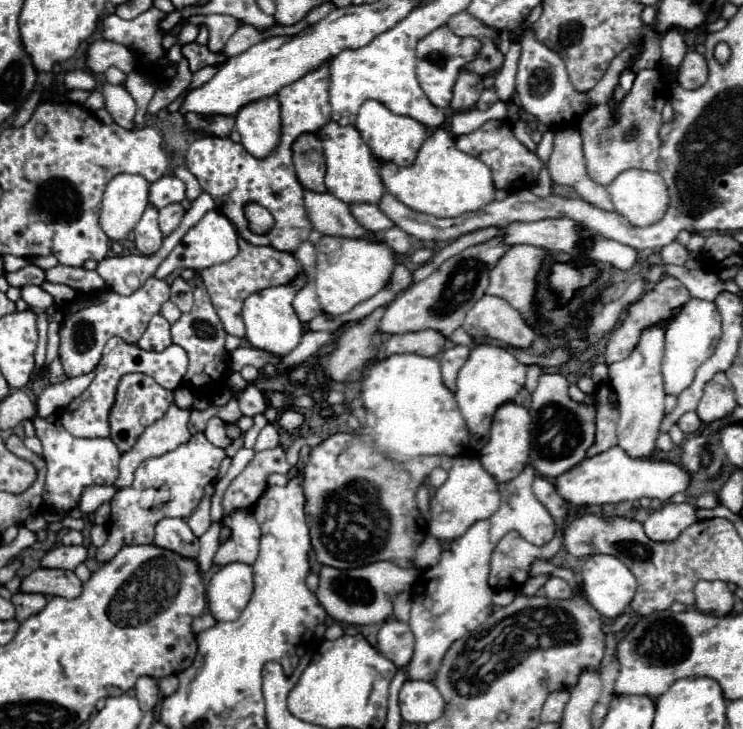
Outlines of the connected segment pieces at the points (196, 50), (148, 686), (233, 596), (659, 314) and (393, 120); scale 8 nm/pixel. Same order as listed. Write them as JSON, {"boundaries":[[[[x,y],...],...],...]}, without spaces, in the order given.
{"boundaries":[[[[198,42],[184,44],[182,56],[188,60],[190,72],[198,72],[204,66],[222,66],[228,60],[224,52],[212,52],[208,46],[200,46]]],[[[150,676],[138,678],[134,690],[136,690],[136,698],[138,698],[138,704],[140,704],[142,712],[152,712],[154,706],[160,702],[158,684],[156,684],[156,680],[150,678]]],[[[232,562],[220,568],[208,584],[208,606],[216,620],[236,620],[254,590],[252,566]]],[[[666,276],[662,278],[652,290],[648,290],[638,302],[634,302],[630,308],[628,308],[628,314],[626,318],[620,322],[618,328],[614,328],[610,332],[610,340],[608,340],[608,346],[606,346],[606,354],[604,354],[604,362],[610,366],[614,362],[620,362],[624,358],[630,356],[632,348],[636,348],[638,340],[640,340],[640,334],[644,332],[644,328],[650,328],[650,326],[656,326],[660,322],[666,322],[670,320],[672,316],[678,314],[678,310],[690,300],[690,292],[686,290],[686,286],[678,284],[676,278],[672,276]]],[[[366,100],[360,106],[360,112],[358,112],[358,118],[356,118],[354,126],[358,128],[364,142],[370,146],[372,154],[378,160],[384,160],[384,162],[390,160],[398,166],[410,166],[414,162],[416,152],[420,150],[420,146],[422,146],[422,142],[426,140],[426,134],[428,134],[424,124],[420,124],[418,120],[414,120],[410,116],[400,116],[400,114],[390,112],[378,100]]]]}

